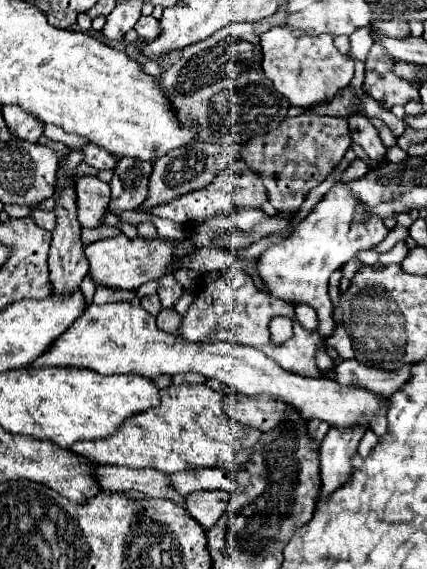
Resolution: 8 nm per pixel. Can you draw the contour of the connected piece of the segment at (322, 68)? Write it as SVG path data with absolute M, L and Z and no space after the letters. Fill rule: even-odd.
M272 27L270 31L260 35L260 45L262 45L262 71L266 75L266 79L272 81L274 89L284 95L290 105L298 105L298 107L310 107L310 105L318 105L322 101L332 99L342 87L348 87L352 77L354 77L354 61L346 55L342 55L334 43L330 35L296 35L294 29L290 27Z

